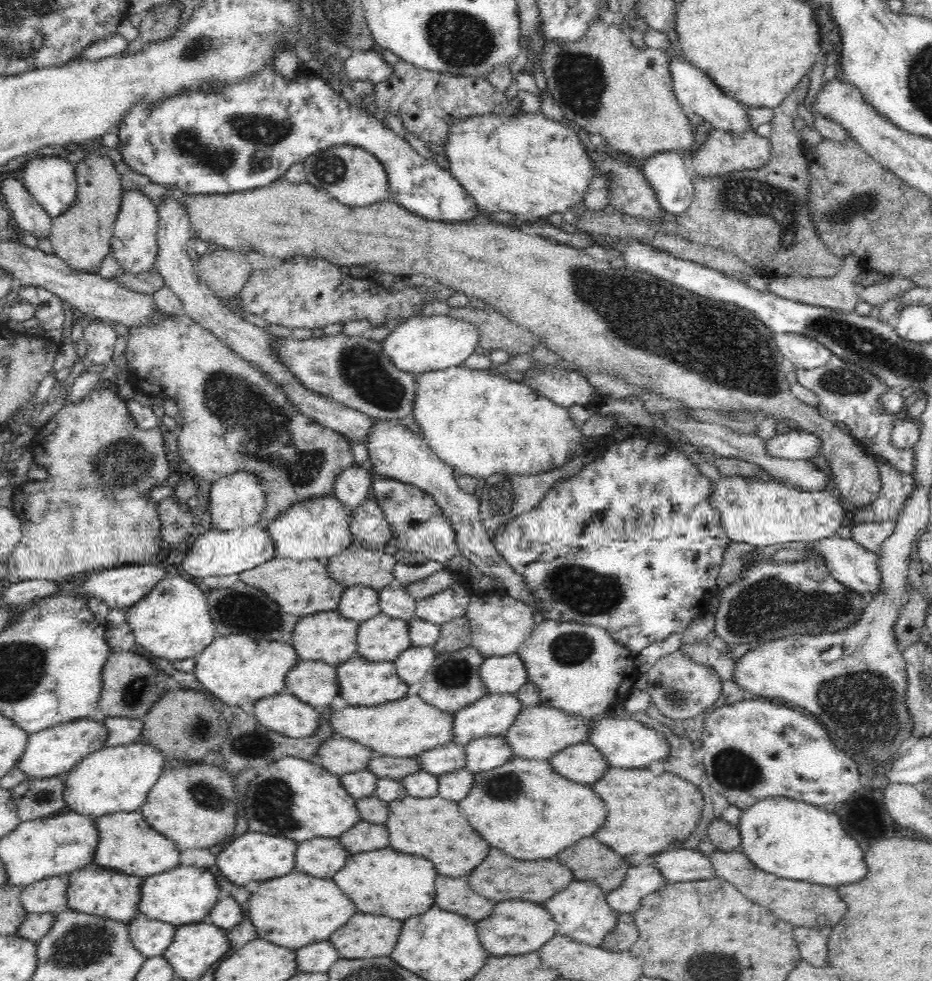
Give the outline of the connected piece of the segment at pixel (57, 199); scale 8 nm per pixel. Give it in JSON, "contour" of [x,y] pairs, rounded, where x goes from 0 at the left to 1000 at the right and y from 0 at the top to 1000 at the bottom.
{"contour":[[[59,158],[40,159],[28,165],[25,181],[30,196],[58,223],[69,218],[84,200],[80,167]]]}

